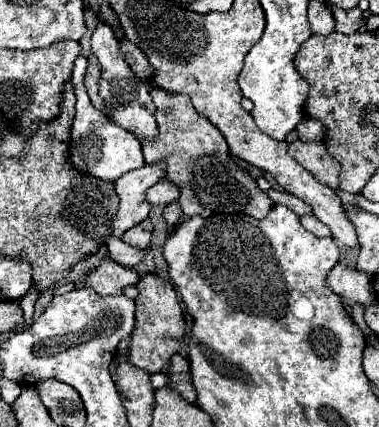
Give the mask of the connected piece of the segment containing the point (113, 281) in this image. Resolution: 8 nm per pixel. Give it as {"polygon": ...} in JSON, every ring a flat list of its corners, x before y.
{"polygon":[[103,260,103,264,87,276,85,286,93,288,101,296,105,294,119,296,123,294,125,286,131,286,137,282,139,282,139,274,131,272,131,268,125,268,113,260]]}

